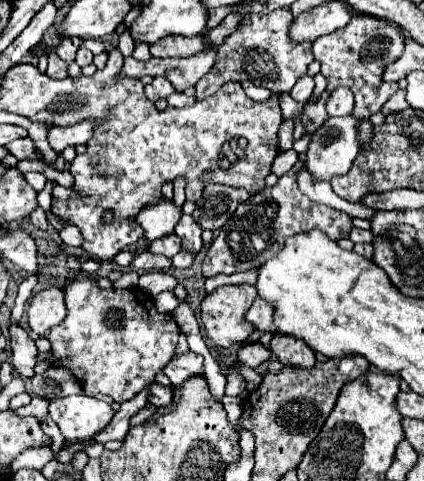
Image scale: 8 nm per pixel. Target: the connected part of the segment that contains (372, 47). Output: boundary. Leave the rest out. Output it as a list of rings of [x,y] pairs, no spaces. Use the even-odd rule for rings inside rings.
[[[372,16],[352,18],[344,28],[328,34],[328,36],[322,36],[320,40],[314,40],[312,42],[314,60],[320,62],[320,72],[328,80],[328,86],[316,104],[304,106],[302,124],[304,124],[306,132],[316,132],[322,126],[322,122],[328,120],[326,100],[338,86],[350,88],[356,98],[356,108],[354,108],[352,116],[368,118],[368,116],[380,112],[380,108],[384,106],[388,96],[392,96],[392,92],[396,92],[396,88],[398,88],[396,82],[384,82],[382,72],[388,64],[392,64],[394,60],[400,58],[402,50],[404,50],[404,38],[400,36],[400,30],[396,30],[390,24],[376,20]]]

